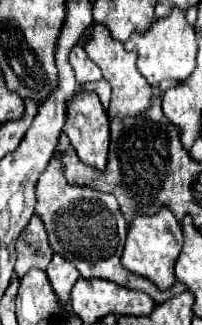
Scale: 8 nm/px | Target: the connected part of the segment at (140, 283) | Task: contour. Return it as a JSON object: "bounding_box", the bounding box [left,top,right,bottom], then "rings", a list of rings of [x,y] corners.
{"bounding_box":[36,158,174,304],"rings":[[[54,158],[48,164],[48,170],[44,170],[44,174],[40,176],[40,182],[36,186],[36,196],[38,196],[36,214],[44,220],[52,250],[60,252],[68,260],[72,260],[84,278],[102,278],[102,280],[116,282],[130,290],[146,292],[158,304],[168,300],[170,296],[174,296],[174,290],[160,292],[146,278],[140,278],[138,274],[124,270],[120,258],[122,258],[128,228],[126,228],[124,216],[118,208],[118,202],[112,194],[70,186],[68,182],[64,182],[60,164]]]}

